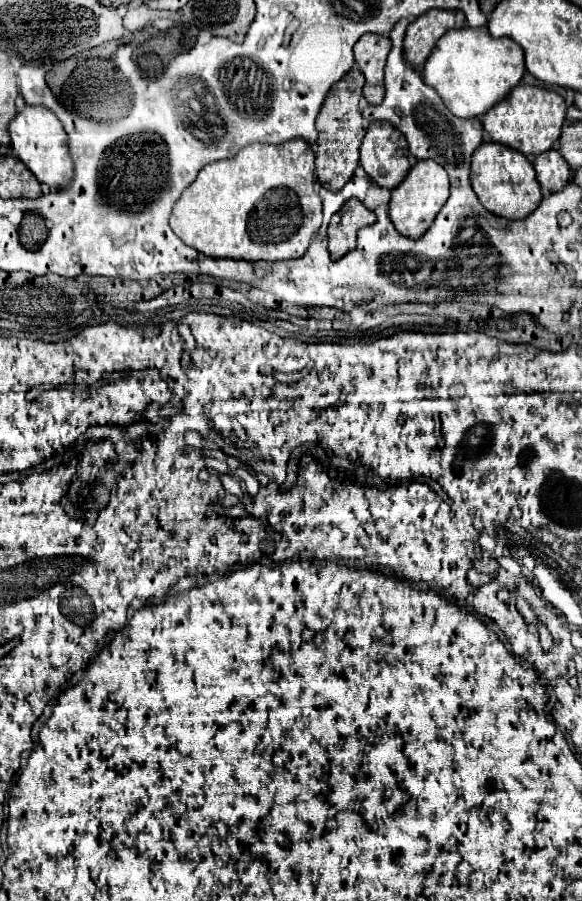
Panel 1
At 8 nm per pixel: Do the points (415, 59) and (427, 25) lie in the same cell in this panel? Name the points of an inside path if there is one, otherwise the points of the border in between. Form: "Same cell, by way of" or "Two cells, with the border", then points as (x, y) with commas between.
Same cell, by way of (424, 44)

